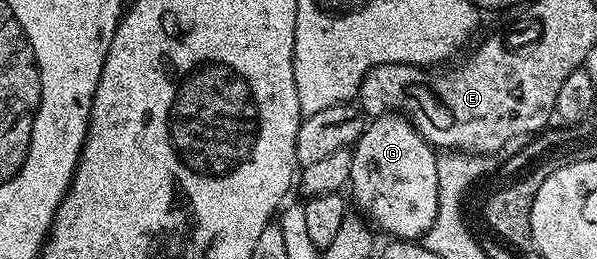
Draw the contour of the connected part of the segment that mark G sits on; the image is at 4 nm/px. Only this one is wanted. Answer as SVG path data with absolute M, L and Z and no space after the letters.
M390 114L374 116L366 123L365 132L357 139L352 154L353 161L349 171L348 187L353 188L353 200L366 212L364 215L378 229L381 227L383 231L390 232L390 237L414 242L420 241L425 232L431 230L439 206L438 153L433 145L427 143L418 134L415 126L404 115Z

